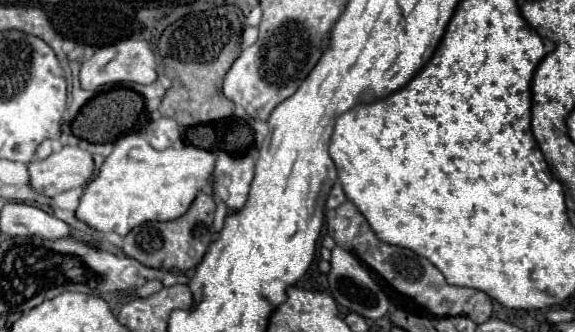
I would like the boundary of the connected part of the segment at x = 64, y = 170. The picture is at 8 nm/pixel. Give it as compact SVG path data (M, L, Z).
M66 145L58 153L28 165L30 185L48 197L84 187L94 175L94 157L78 145Z

